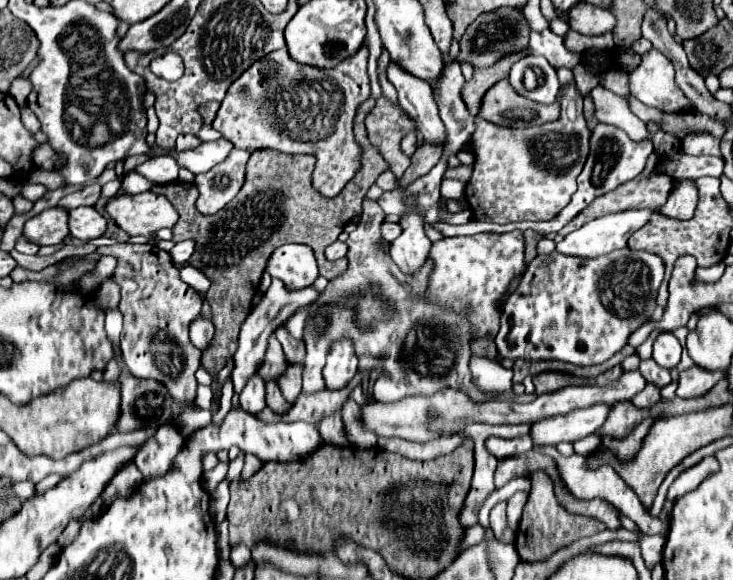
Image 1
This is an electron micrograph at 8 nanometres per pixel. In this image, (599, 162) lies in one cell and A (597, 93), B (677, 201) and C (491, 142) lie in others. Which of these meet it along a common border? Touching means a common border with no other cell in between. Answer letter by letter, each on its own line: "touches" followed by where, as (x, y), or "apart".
A: touches (623, 130)
B: apart
C: touches (560, 210)

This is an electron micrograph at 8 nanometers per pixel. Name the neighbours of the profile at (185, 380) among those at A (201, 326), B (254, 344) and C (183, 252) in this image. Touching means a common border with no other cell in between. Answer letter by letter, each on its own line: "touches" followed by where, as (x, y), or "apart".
A: touches (189, 332)
B: apart
C: touches (171, 258)

